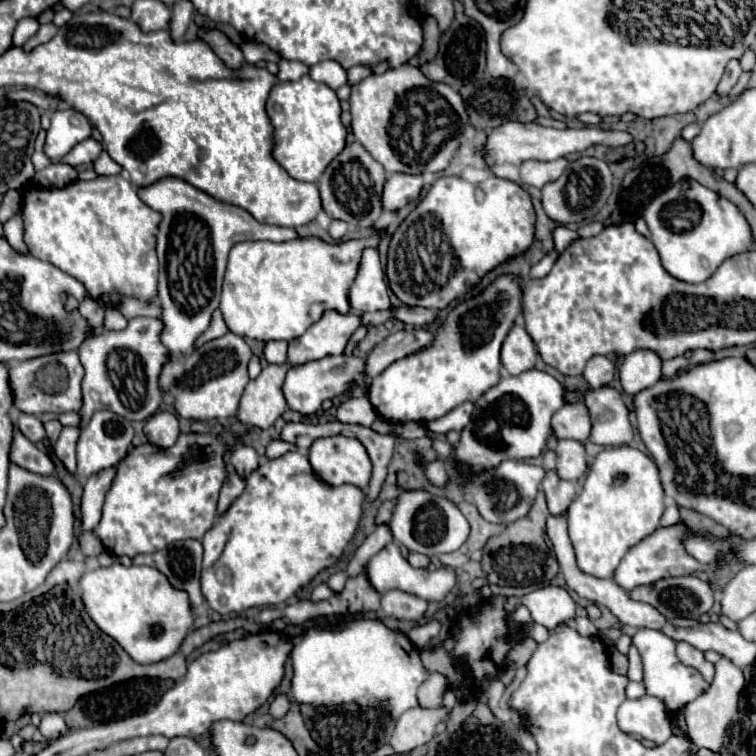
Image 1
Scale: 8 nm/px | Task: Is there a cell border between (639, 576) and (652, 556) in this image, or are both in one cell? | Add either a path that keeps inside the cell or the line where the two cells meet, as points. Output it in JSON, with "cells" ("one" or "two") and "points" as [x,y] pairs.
{"cells":"one","points":[[652,574]]}

